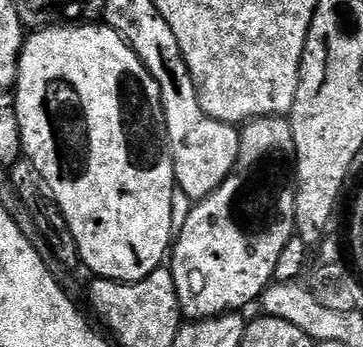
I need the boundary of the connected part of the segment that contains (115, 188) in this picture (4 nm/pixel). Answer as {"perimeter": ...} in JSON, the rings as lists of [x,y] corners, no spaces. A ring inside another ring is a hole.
{"perimeter":[[[63,23],[49,29],[31,32],[23,40],[22,53],[18,56],[16,96],[25,160],[32,162],[36,171],[40,171],[40,175],[44,175],[44,183],[48,183],[48,187],[52,187],[52,195],[56,195],[56,203],[60,203],[60,211],[64,211],[64,219],[68,219],[72,239],[76,239],[81,264],[87,265],[94,272],[95,278],[119,283],[139,281],[152,275],[152,271],[163,268],[172,249],[172,238],[176,233],[172,221],[172,195],[176,188],[172,155],[170,154],[170,144],[166,138],[160,87],[156,83],[156,79],[152,79],[152,75],[146,70],[144,63],[140,63],[140,59],[130,50],[126,40],[105,23]]]}

